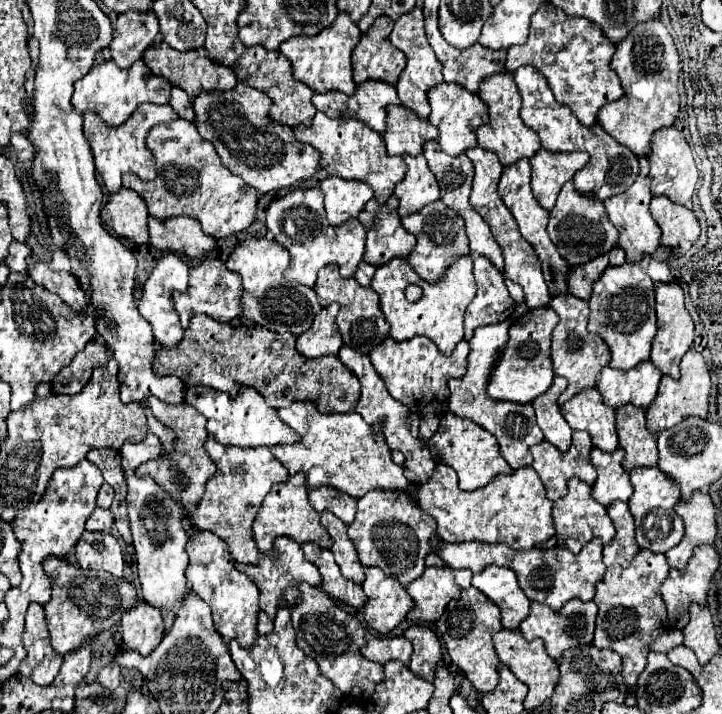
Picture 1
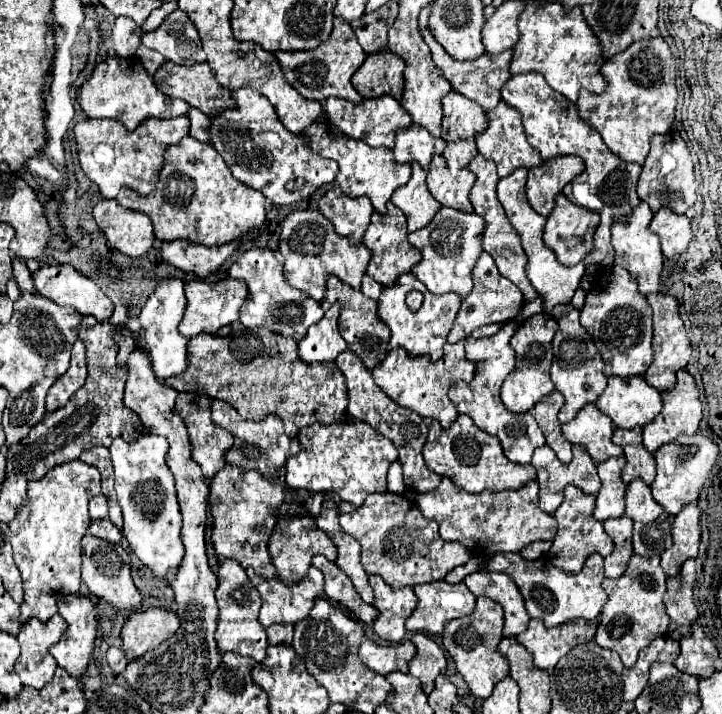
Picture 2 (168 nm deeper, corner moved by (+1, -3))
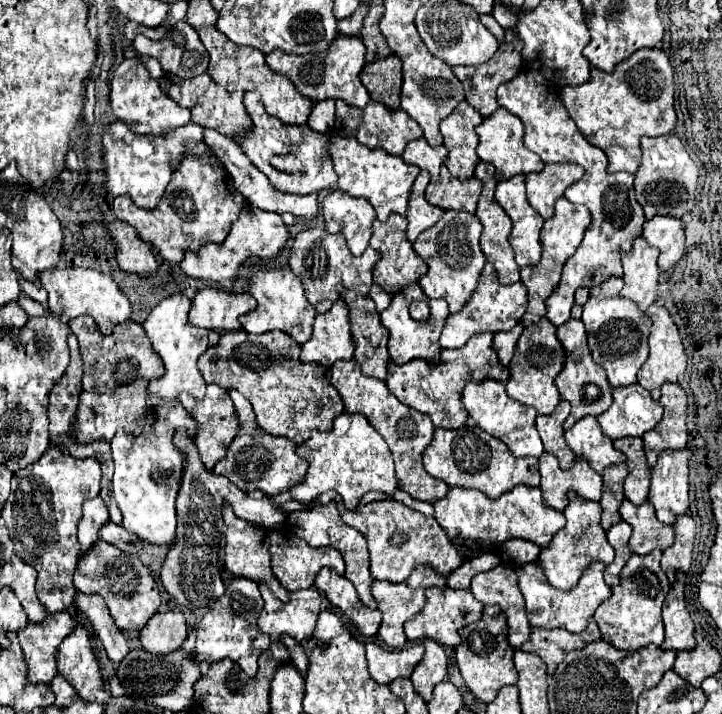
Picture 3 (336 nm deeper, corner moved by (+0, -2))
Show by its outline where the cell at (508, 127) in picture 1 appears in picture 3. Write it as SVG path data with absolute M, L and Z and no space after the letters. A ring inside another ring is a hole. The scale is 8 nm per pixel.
M496 109L490 117L484 117L484 121L480 123L480 127L476 127L476 133L480 137L480 143L478 143L478 157L486 163L492 163L496 167L496 179L498 181L504 181L504 179L510 179L514 175L526 175L526 173L532 173L532 171L540 171L544 169L544 161L532 153L530 149L524 147L522 143L522 135L524 135L524 125L522 121L508 113L506 109Z

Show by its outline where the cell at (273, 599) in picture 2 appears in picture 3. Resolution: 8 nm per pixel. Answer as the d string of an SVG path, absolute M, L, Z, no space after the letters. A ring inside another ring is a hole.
M260 583L260 593L264 599L264 609L258 617L260 631L276 637L280 633L288 633L296 641L312 637L312 629L316 627L316 619L324 601L324 595L316 585L288 593L286 603L272 595L266 583Z

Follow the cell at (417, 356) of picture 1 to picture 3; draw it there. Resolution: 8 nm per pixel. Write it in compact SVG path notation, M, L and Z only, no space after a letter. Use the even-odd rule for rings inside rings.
M476 333L464 347L458 349L442 349L438 363L428 363L424 359L414 359L406 365L388 363L388 379L386 387L408 407L426 413L434 427L440 429L458 429L466 423L468 413L460 403L460 393L468 381L482 381L482 379L508 379L508 369L498 363L498 357L492 349L492 333Z

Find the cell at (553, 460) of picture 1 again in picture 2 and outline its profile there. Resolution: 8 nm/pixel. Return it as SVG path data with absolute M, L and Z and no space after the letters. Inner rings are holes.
M577 444L573 446L573 462L569 462L569 464L559 462L559 458L555 456L555 452L549 446L537 448L535 454L533 454L531 464L537 470L537 482L539 482L539 488L541 488L541 492L539 492L539 506L541 506L543 512L553 514L561 506L561 502L563 502L563 490L565 490L567 484L573 484L573 486L581 488L587 494L597 494L599 488L601 488L595 462L591 460L591 456L587 454L587 450L583 446L577 446Z

